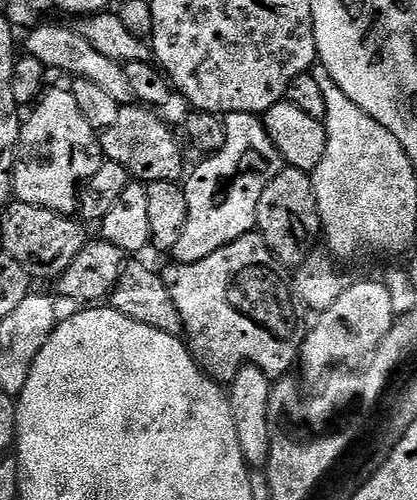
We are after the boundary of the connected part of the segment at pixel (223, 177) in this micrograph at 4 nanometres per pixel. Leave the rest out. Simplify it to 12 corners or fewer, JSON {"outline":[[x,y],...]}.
{"outline":[[226,114],[226,142],[184,179],[174,263],[198,262],[257,225],[283,168],[255,114]]}

